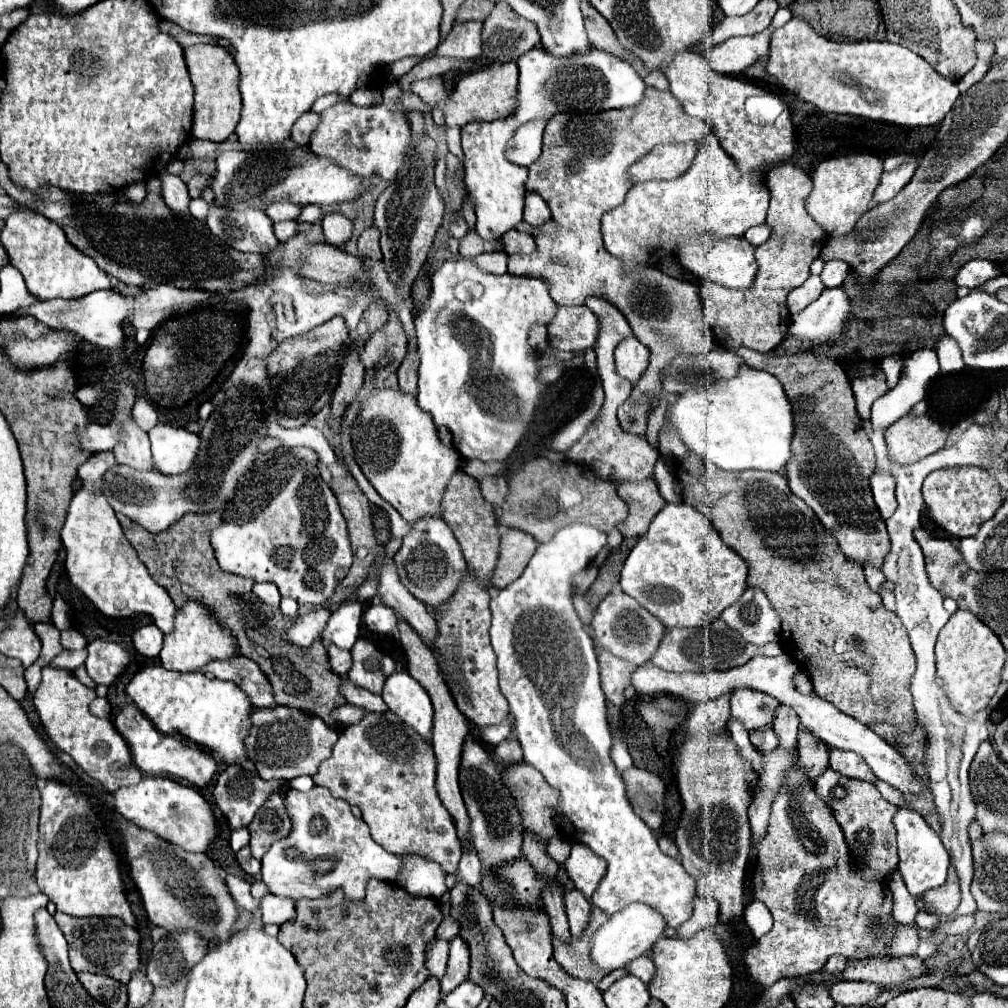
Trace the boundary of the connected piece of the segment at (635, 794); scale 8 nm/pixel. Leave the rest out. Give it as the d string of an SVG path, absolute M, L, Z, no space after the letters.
M628 768L622 772L626 794L636 810L636 814L652 828L658 830L662 826L664 816L664 782L648 770Z

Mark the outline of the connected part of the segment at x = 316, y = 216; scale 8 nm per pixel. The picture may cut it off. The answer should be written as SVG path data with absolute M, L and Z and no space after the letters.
M304 206L302 214L300 214L300 222L310 222L310 224L320 222L322 218L324 218L324 212L320 206Z

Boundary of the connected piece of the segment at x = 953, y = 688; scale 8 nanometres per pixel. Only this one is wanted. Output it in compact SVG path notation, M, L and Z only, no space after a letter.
M956 610L948 624L940 630L936 642L936 680L944 688L952 708L964 716L972 716L990 704L998 684L1006 650L998 636L968 610Z

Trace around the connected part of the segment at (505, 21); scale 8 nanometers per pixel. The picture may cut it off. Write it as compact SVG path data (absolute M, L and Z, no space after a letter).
M498 2L484 20L484 56L496 62L516 62L522 54L540 44L536 24L518 16L506 2Z

